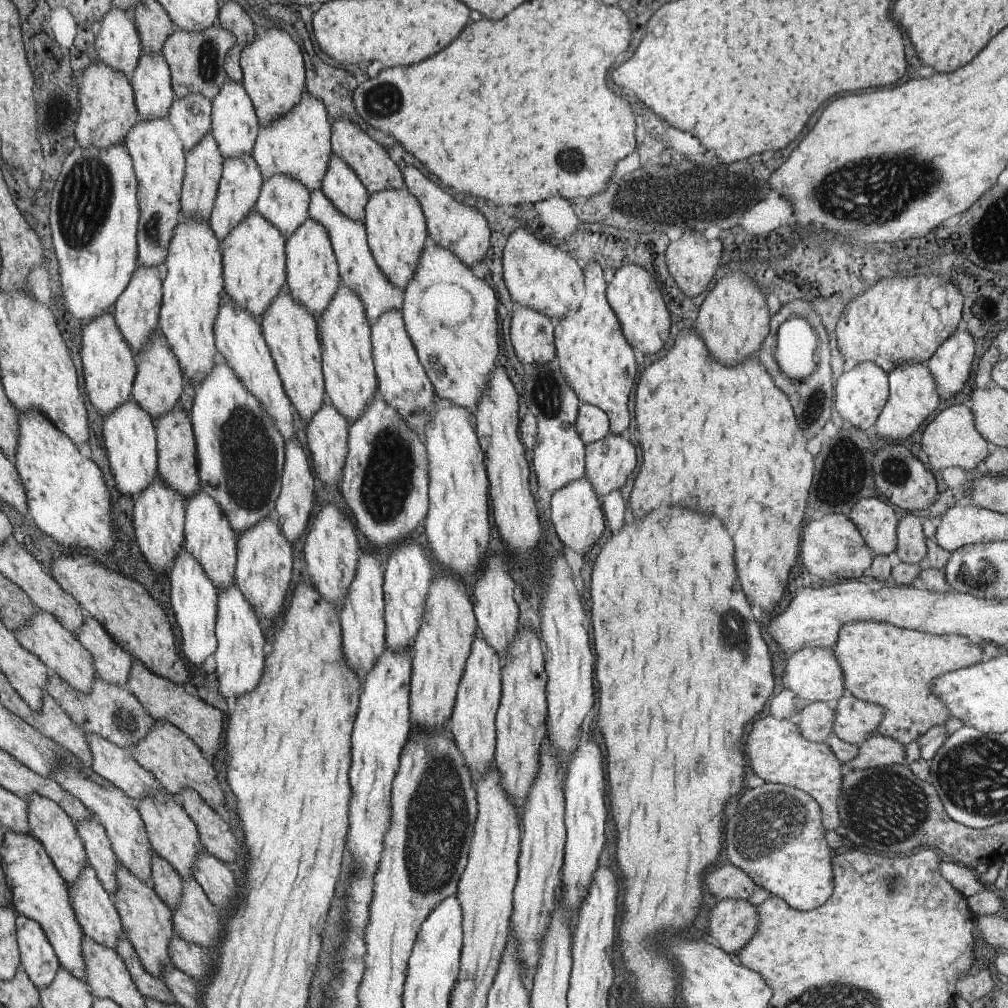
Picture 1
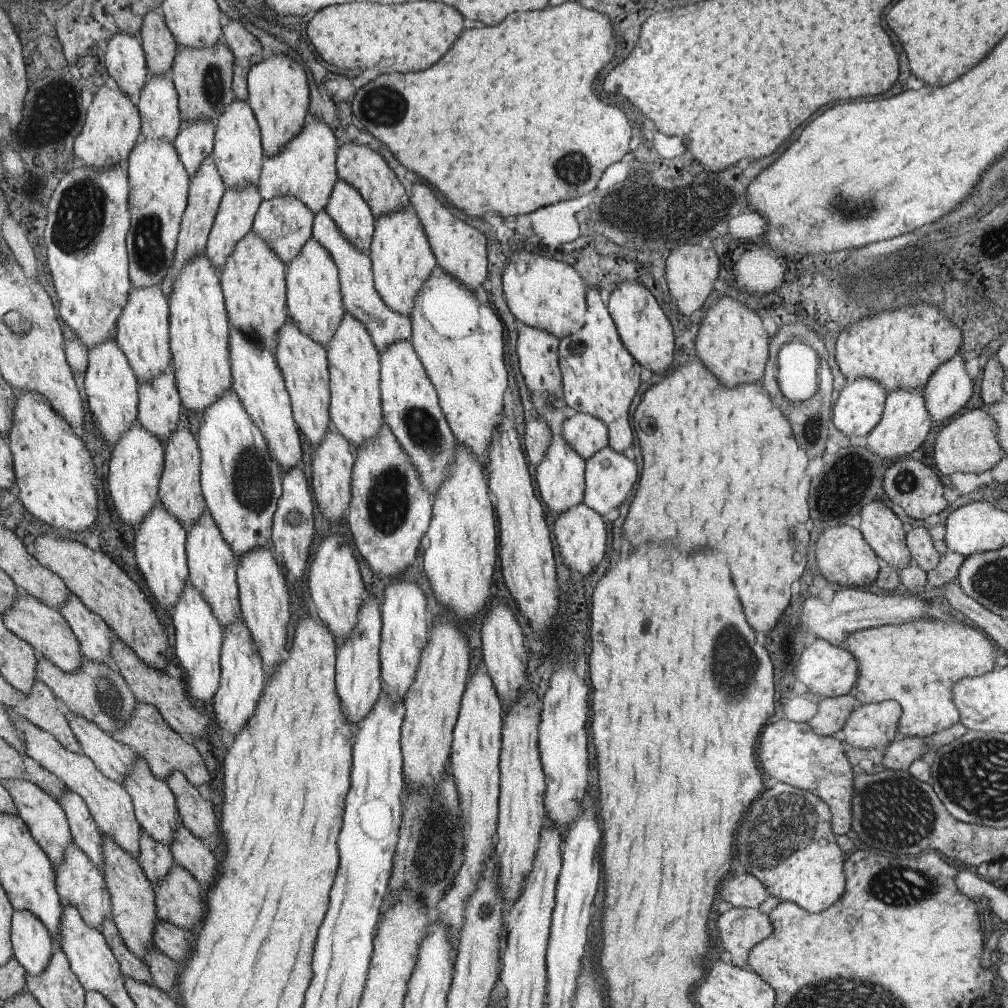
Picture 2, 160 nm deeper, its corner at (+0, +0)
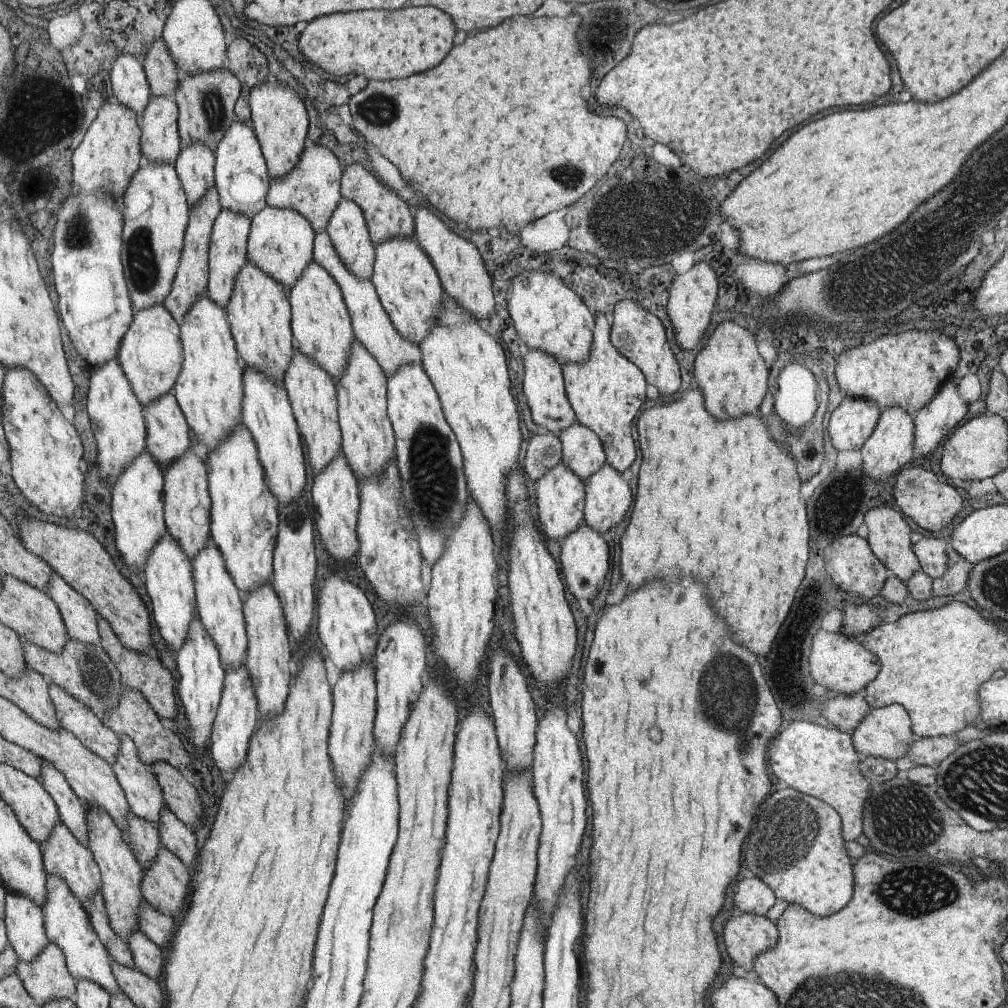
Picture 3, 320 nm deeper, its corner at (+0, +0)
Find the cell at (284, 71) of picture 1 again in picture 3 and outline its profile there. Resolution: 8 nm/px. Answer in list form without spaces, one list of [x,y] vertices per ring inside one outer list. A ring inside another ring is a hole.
[[[265,82],[254,86],[249,91],[250,125],[259,142],[261,152],[267,164],[269,180],[279,179],[296,167],[303,152],[303,140],[307,132],[306,108],[295,92],[277,82]]]

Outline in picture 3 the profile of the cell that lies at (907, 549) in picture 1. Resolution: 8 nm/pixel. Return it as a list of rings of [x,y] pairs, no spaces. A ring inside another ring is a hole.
[[[923,534],[917,542],[912,544],[912,551],[917,558],[920,570],[931,580],[943,576],[949,566],[944,551],[945,539],[937,539],[933,535]]]

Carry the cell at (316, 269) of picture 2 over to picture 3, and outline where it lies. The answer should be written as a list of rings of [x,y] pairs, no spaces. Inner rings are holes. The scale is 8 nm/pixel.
[[[309,263],[289,289],[292,305],[292,335],[296,350],[315,361],[330,377],[338,379],[344,371],[355,333],[347,305],[336,281],[317,263]]]

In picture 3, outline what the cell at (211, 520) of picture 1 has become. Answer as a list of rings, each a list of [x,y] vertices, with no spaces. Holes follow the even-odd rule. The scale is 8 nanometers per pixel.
[[[208,544],[193,557],[193,580],[196,581],[197,616],[215,642],[221,662],[229,669],[243,664],[245,633],[239,592],[224,564],[220,549]]]

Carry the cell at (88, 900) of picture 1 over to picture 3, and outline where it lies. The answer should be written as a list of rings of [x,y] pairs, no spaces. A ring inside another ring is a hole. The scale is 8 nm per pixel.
[[[63,823],[56,824],[49,840],[41,844],[40,848],[44,871],[49,875],[62,878],[81,903],[88,902],[93,894],[97,894],[97,890],[101,887],[101,880],[96,861],[87,847],[82,845]]]

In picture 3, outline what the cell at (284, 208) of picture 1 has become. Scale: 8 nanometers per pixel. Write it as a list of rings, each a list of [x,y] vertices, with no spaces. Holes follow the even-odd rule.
[[[263,207],[263,210],[251,218],[251,231],[247,238],[247,262],[261,268],[265,274],[275,278],[289,290],[311,263],[314,231],[311,227],[309,220],[291,209]]]

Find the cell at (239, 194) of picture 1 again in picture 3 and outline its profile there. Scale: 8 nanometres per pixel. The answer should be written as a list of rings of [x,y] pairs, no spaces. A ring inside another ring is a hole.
[[[220,209],[212,224],[210,243],[208,244],[208,282],[207,298],[221,308],[226,308],[235,287],[236,276],[247,262],[247,238],[251,231],[251,220],[229,209]]]

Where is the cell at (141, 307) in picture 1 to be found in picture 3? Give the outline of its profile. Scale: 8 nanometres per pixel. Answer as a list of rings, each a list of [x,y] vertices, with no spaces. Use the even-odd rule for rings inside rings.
[[[161,305],[135,310],[132,324],[120,340],[115,358],[122,368],[136,399],[147,406],[165,393],[171,392],[183,367],[183,348],[180,343],[179,324]]]

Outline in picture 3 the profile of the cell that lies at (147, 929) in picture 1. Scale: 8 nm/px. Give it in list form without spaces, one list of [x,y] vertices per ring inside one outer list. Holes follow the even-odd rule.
[[[85,806],[86,813],[86,847],[92,853],[100,871],[101,887],[99,893],[103,897],[108,923],[112,931],[120,938],[127,938],[139,928],[137,912],[143,902],[140,892],[143,878],[143,866],[136,860],[132,849],[123,839],[123,832],[101,807]]]

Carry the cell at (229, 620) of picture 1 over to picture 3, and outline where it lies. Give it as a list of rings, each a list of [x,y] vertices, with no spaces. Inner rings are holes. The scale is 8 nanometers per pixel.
[[[244,664],[238,665],[235,669],[226,668],[224,680],[224,694],[221,695],[219,710],[216,712],[215,722],[212,724],[211,735],[209,736],[209,756],[217,770],[227,779],[233,774],[247,758],[249,736],[255,728],[257,720],[258,704]]]

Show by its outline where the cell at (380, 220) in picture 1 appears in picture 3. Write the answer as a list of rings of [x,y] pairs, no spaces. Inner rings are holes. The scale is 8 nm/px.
[[[397,237],[375,248],[375,265],[370,281],[376,289],[376,295],[395,330],[418,348],[435,326],[444,299],[443,286],[433,267],[415,238]]]

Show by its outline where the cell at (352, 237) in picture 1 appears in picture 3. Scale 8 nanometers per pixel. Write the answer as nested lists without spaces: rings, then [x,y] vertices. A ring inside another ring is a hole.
[[[327,232],[317,233],[316,243],[313,244],[313,263],[321,265],[325,272],[332,276],[340,288],[344,303],[347,305],[349,316],[351,317],[352,329],[355,333],[355,340],[362,344],[377,360],[381,370],[385,372],[385,377],[390,377],[400,366],[420,362],[420,349],[411,341],[405,340],[394,328],[388,319],[388,313],[380,304],[380,299],[376,295],[371,281],[361,280],[353,273],[350,273],[343,262],[337,256],[335,248],[328,237]]]

